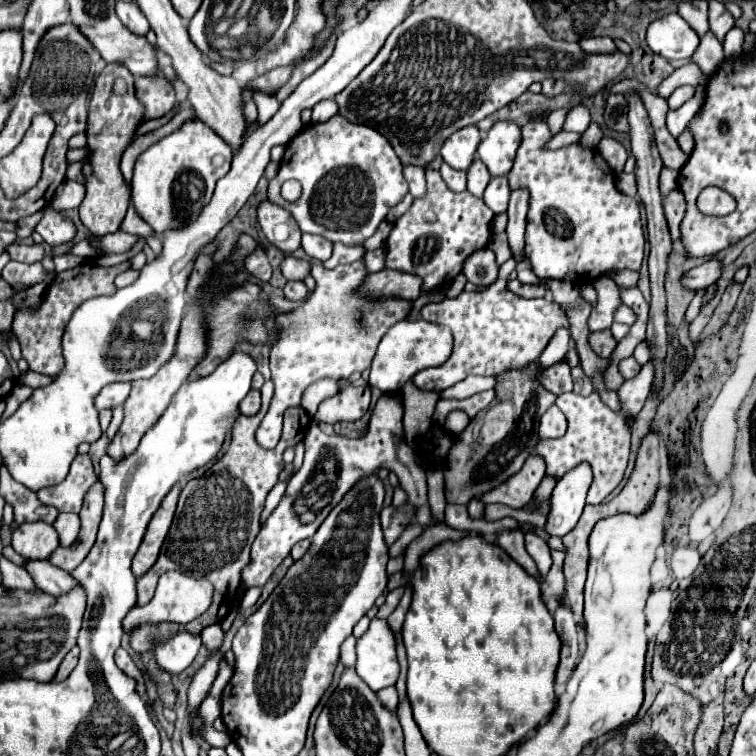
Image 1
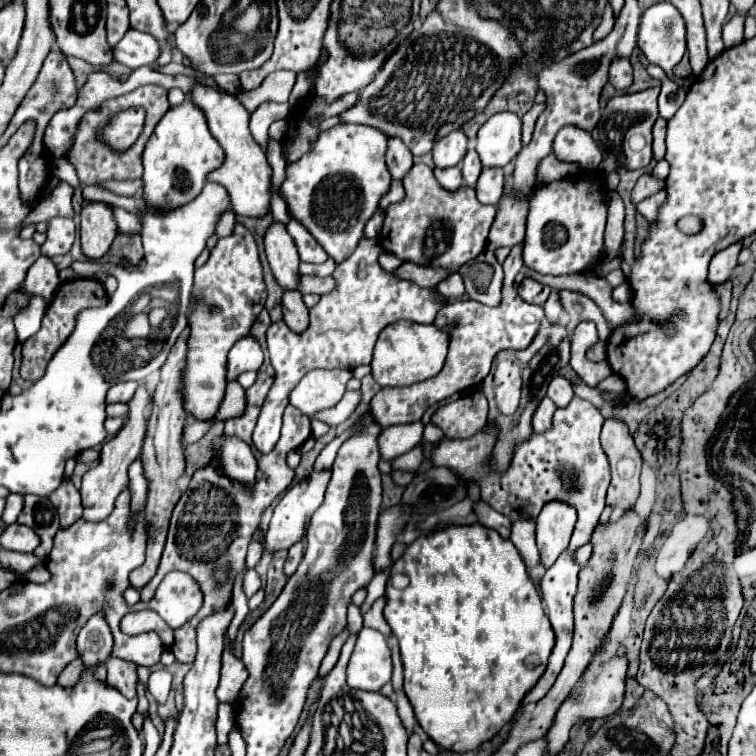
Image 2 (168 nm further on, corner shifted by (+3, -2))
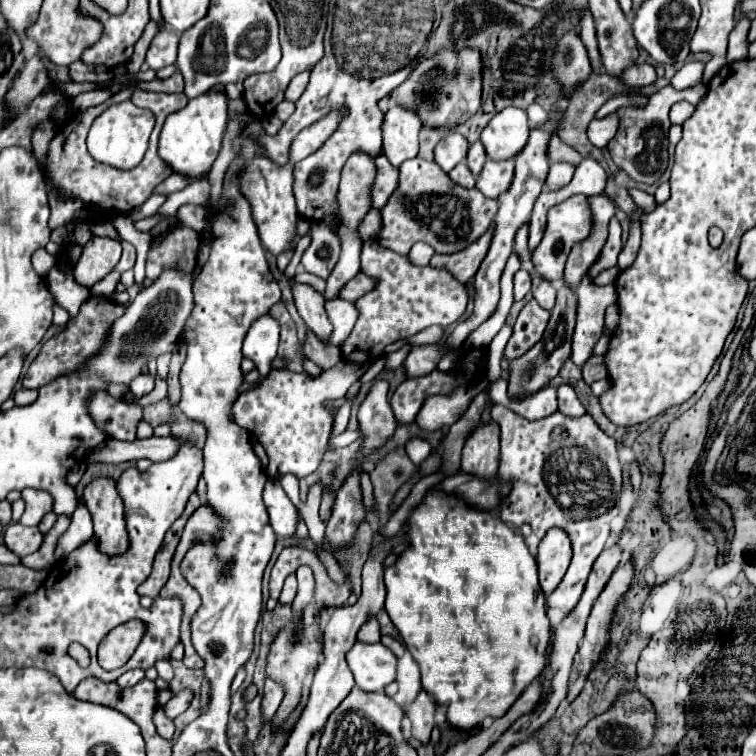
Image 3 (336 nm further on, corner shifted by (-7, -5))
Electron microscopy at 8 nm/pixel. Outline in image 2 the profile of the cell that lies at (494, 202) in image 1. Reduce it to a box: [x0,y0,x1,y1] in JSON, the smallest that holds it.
[475,169,503,205]

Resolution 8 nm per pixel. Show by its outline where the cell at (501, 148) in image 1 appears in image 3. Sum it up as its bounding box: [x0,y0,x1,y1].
[481,108,529,160]

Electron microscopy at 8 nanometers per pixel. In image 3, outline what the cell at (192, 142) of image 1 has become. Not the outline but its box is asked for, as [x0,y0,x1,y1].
[159,90,229,176]

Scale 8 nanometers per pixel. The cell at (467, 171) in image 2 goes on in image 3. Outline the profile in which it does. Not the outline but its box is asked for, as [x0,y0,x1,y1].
[467,140,487,176]

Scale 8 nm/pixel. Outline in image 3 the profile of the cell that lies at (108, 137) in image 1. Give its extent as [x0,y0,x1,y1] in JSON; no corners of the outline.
[73,236,121,290]

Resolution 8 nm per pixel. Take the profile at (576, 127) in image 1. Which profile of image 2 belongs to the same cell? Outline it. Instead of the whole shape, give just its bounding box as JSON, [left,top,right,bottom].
[553,127,603,169]

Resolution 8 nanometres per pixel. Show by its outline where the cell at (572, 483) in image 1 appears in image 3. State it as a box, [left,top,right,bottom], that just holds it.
[539,530,571,594]

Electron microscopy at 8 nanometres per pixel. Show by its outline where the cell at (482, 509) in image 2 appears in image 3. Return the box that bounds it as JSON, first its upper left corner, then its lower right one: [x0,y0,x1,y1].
[461,424,499,478]

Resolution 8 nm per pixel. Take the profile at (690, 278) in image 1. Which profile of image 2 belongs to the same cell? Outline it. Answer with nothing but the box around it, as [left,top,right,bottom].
[707,243,741,283]

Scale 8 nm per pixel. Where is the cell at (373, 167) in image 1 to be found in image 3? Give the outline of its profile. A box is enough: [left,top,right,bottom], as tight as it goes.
[323,152,375,300]

